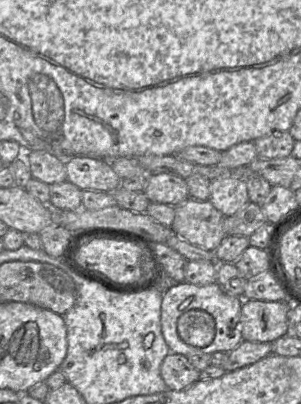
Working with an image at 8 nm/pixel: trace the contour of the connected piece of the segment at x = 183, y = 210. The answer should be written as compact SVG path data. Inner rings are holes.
M188 198L175 207L171 226L186 242L214 252L225 238L224 216L207 201Z

